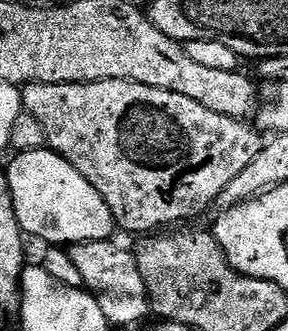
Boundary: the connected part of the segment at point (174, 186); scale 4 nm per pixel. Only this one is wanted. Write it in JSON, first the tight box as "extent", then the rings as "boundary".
{"extent":[20,79,264,233],"boundary":[[[105,79],[95,83],[27,83],[21,91],[20,102],[25,114],[36,117],[44,125],[49,150],[55,151],[60,157],[69,161],[102,194],[104,201],[112,209],[115,224],[121,230],[123,227],[126,231],[154,233],[159,229],[170,229],[181,224],[178,223],[181,219],[194,219],[197,215],[204,214],[210,206],[213,208],[217,204],[220,193],[228,189],[228,184],[236,177],[240,177],[240,173],[244,173],[244,169],[248,169],[252,161],[256,161],[264,146],[263,136],[249,122],[212,113],[212,109],[200,105],[200,101],[192,101],[192,97],[184,97],[168,89],[156,89],[152,85],[133,83],[130,79]]]}

